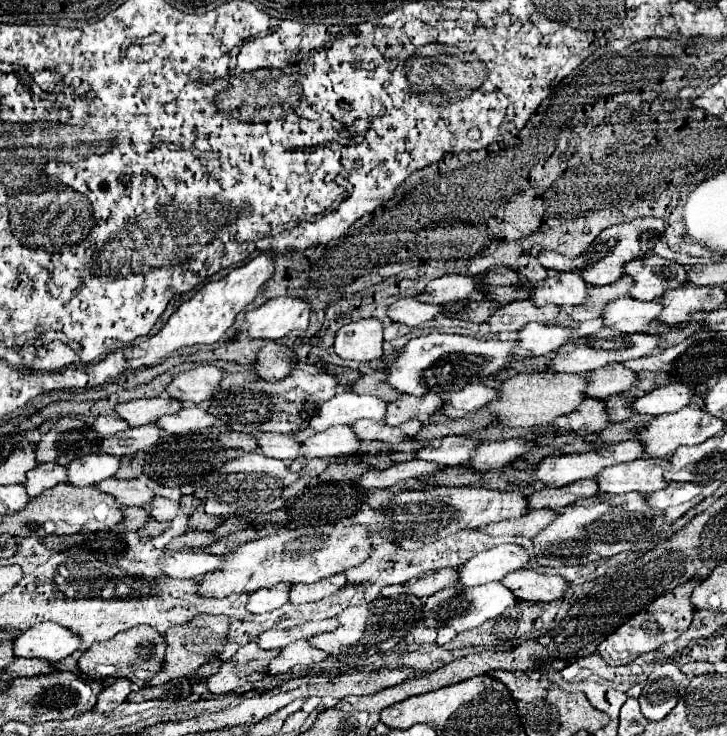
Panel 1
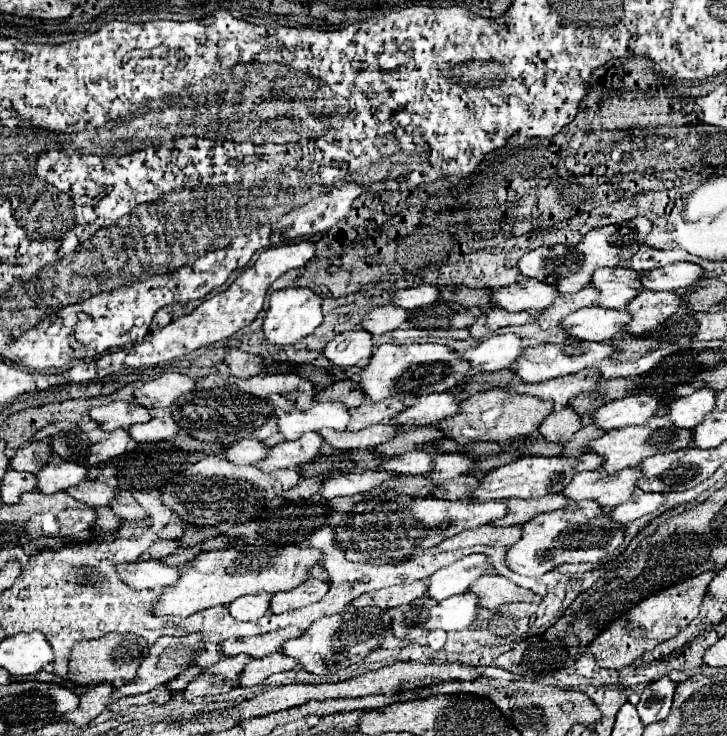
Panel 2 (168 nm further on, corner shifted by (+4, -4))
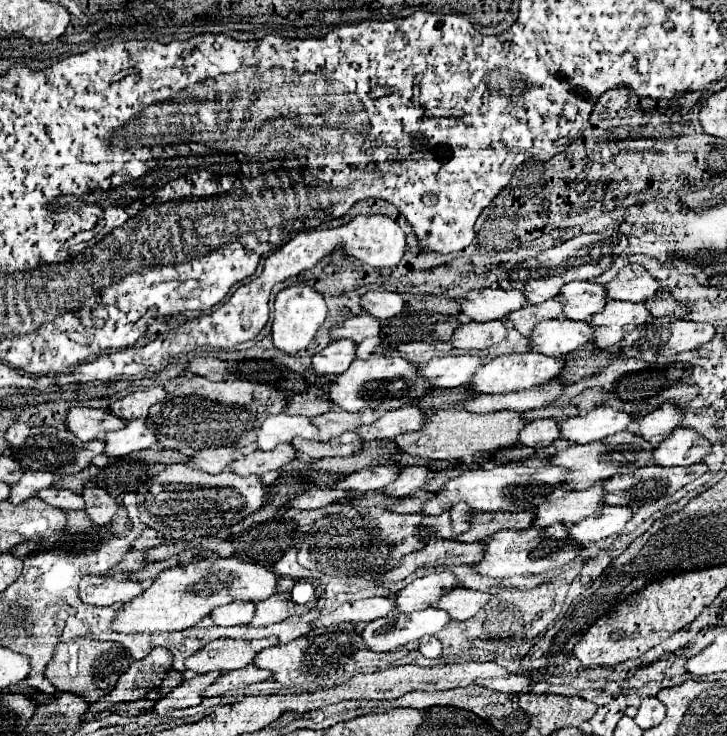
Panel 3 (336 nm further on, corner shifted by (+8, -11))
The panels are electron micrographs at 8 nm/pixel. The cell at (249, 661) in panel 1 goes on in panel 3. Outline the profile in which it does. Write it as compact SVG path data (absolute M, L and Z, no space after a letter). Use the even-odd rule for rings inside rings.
M194 675L186 681L182 681L174 691L170 691L166 697L156 701L154 713L166 715L168 711L174 711L174 709L186 709L186 707L198 705L202 701L202 691L208 685L212 685L216 681L216 677L218 675Z

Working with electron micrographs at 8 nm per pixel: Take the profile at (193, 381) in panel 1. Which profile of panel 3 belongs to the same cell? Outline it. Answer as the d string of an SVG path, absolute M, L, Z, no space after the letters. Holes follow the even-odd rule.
M146 387L142 391L136 391L136 393L130 393L126 395L124 399L118 399L114 403L110 403L108 411L124 421L130 421L132 417L134 419L144 419L148 415L148 409L162 401L166 397L166 391L162 387Z

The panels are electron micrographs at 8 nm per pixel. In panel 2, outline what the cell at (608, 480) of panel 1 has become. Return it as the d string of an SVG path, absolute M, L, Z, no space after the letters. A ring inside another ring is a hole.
M624 468L616 474L608 474L604 470L578 472L568 488L564 488L564 496L572 500L598 500L598 504L608 510L630 500L640 478L640 468Z

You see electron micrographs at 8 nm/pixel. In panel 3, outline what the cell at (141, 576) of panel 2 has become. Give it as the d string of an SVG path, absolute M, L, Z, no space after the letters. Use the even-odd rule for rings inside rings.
M90 575L84 577L78 585L78 597L82 603L96 605L96 607L110 607L132 601L136 595L144 591L142 583L124 579L118 581L116 577L102 577L102 575Z

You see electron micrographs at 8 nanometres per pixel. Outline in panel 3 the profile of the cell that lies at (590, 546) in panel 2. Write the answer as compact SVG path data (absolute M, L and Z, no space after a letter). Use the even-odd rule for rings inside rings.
M556 523L546 529L528 527L524 531L498 531L492 535L484 545L484 557L474 565L474 571L478 575L488 577L514 577L514 575L534 575L534 573L546 573L554 567L562 567L570 559L578 555L580 547L576 543L568 543L564 539L564 525Z

